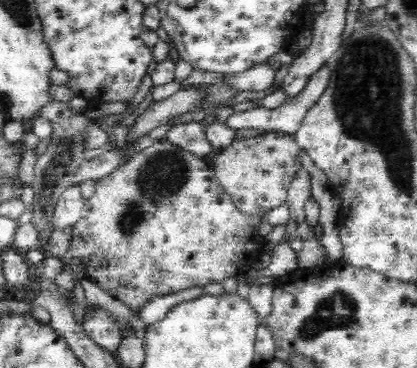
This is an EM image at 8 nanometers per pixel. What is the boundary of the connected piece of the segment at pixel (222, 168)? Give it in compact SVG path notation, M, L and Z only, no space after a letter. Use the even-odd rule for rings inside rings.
M280 132L249 135L219 150L211 159L211 167L217 181L241 212L265 218L271 208L286 202L288 188L301 168L299 150L293 135Z

